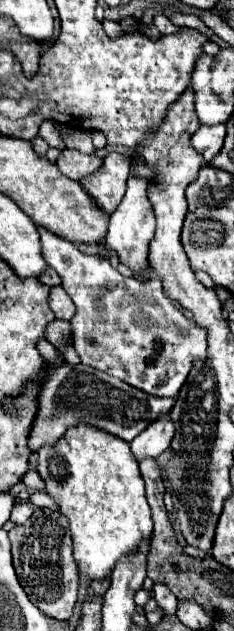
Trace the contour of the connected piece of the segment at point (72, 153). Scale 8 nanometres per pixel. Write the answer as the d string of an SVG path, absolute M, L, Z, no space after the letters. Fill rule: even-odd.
M63 150L57 158L57 168L69 176L71 180L81 180L95 170L99 170L103 164L103 158L93 154L83 154L79 150Z

